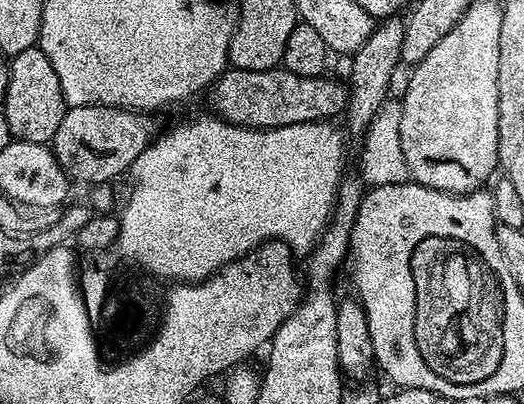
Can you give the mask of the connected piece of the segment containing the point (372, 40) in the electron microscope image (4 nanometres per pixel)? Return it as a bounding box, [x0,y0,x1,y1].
[348,18,405,134]

